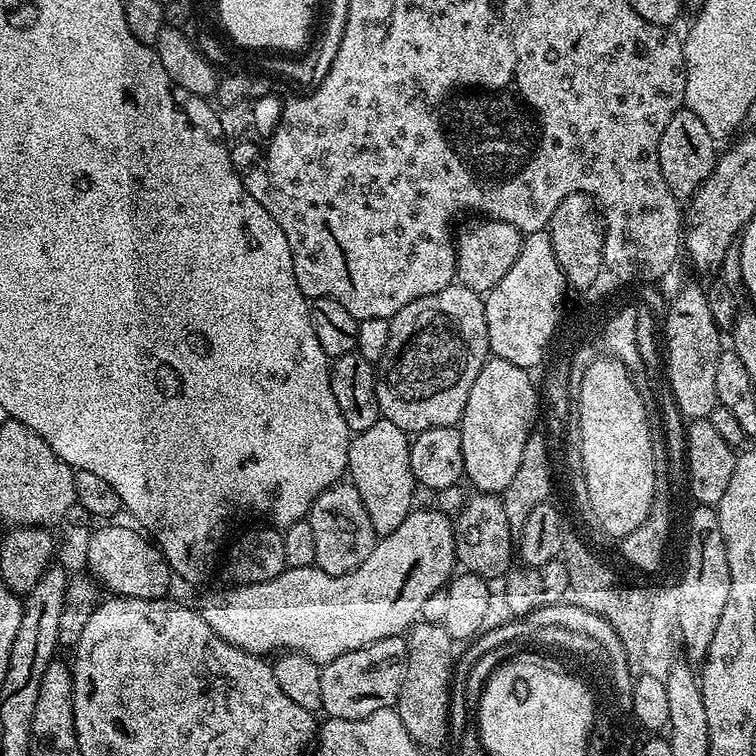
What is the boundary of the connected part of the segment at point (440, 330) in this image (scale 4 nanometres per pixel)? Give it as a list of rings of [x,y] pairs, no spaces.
[[[458,282],[402,306],[390,320],[390,342],[376,368],[376,393],[383,419],[404,432],[459,425],[478,370],[490,359],[484,296]]]

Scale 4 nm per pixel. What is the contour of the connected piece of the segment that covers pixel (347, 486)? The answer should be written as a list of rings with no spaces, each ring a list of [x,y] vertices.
[[[350,482],[332,484],[312,504],[306,519],[314,530],[315,567],[321,568],[331,576],[350,574],[366,558],[370,558],[370,550],[374,550],[378,539],[374,526],[370,523],[370,514],[366,514],[366,506],[362,506],[362,494]]]

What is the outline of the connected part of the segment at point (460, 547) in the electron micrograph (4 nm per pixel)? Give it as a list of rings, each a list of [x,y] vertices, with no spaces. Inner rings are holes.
[[[476,492],[464,504],[464,509],[454,516],[456,534],[456,563],[465,572],[473,572],[485,578],[503,577],[509,571],[512,558],[514,560],[514,529],[506,522],[506,506],[503,499],[495,492]]]

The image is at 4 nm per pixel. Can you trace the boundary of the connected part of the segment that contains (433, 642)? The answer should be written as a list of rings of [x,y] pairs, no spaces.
[[[423,622],[413,624],[406,639],[406,674],[402,678],[402,690],[396,699],[395,710],[402,718],[402,726],[410,730],[421,749],[440,748],[448,740],[448,696],[453,695],[454,641],[450,634],[446,634],[443,624]]]

